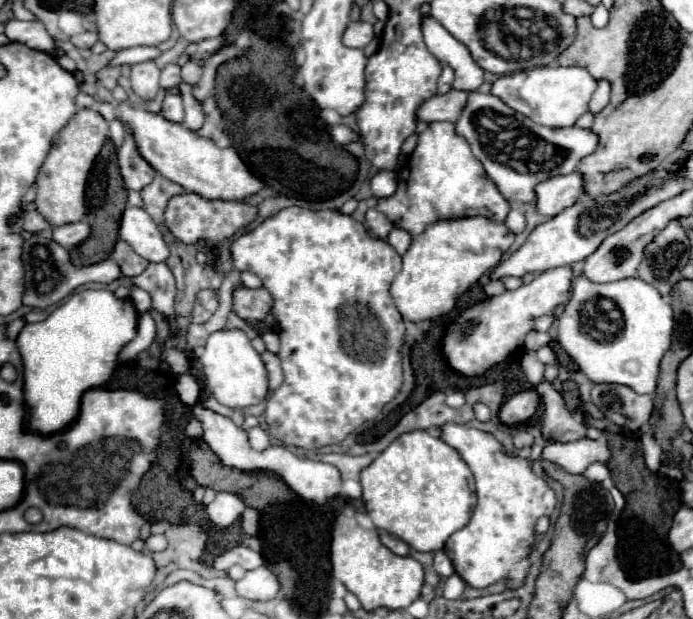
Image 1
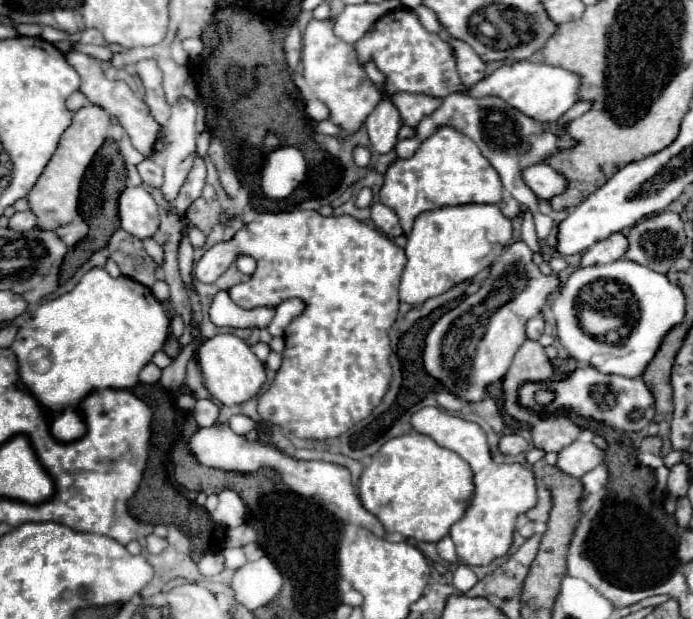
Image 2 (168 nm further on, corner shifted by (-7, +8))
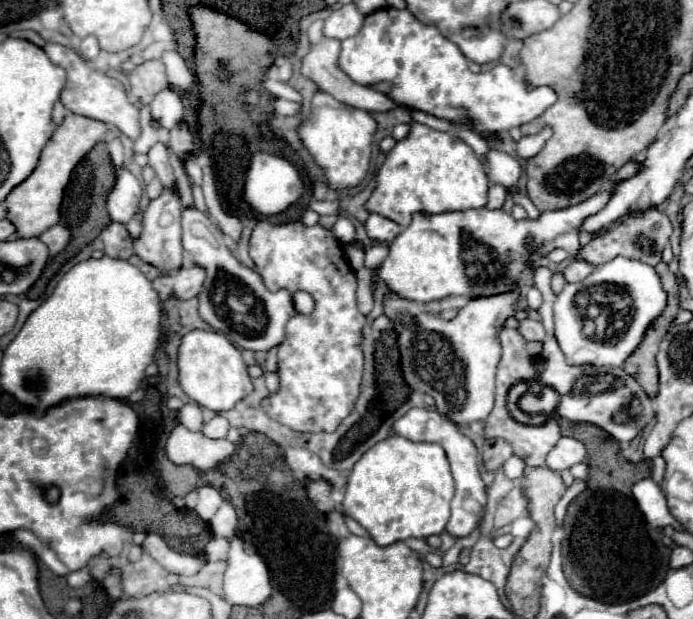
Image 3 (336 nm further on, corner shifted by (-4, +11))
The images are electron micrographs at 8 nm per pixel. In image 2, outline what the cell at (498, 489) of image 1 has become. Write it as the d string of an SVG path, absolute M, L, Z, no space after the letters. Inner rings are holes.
M435 406L421 408L411 416L409 424L415 432L425 434L433 438L439 446L457 452L473 472L475 490L471 494L467 510L463 518L455 522L449 530L449 536L453 532L457 556L469 566L489 564L491 560L503 556L509 550L513 540L515 518L527 512L529 508L533 508L537 502L535 476L531 474L531 470L521 464L495 464L487 448L485 432L475 422L467 422L457 416L451 416L441 408L435 408Z

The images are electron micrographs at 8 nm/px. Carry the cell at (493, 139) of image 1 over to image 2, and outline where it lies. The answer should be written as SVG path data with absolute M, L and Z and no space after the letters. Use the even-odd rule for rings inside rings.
M453 94L443 98L441 106L427 118L423 118L417 126L415 126L415 134L407 140L401 140L395 146L395 152L399 158L409 158L417 152L417 148L431 136L435 134L439 128L443 126L451 126L455 130L459 130L461 134L469 136L481 150L481 154L493 164L493 168L497 170L503 188L523 206L537 210L537 196L525 188L525 182L521 180L521 168L527 168L529 164L541 164L545 160L545 156L553 156L553 152L565 150L573 146L573 140L565 138L565 136L553 136L551 132L547 132L547 124L545 122L537 122L537 120L529 120L527 116L521 116L521 112L517 112L515 108L509 108L509 104L505 104L501 98L471 98L467 94Z

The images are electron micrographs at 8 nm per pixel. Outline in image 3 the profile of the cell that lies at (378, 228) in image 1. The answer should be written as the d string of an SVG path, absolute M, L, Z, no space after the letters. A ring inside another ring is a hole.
M370 213L370 217L366 219L366 231L368 231L370 239L390 243L390 241L394 241L394 237L398 237L402 227L388 217L382 217L378 213Z

